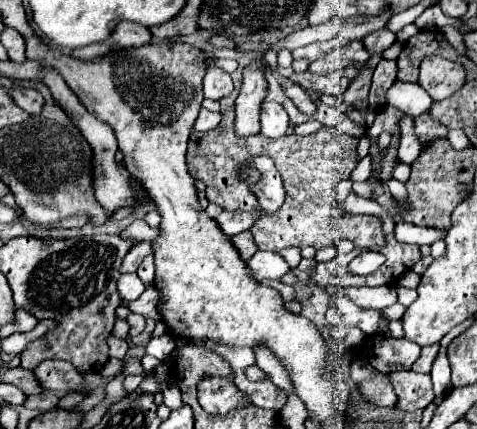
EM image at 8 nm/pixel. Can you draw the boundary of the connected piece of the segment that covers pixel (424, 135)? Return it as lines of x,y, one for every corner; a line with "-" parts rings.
423,113
421,117
415,119
415,133
417,133
417,137
419,137
419,141
421,141
423,147
429,145
437,137
447,137
447,131
449,129
445,125
433,121
427,113

